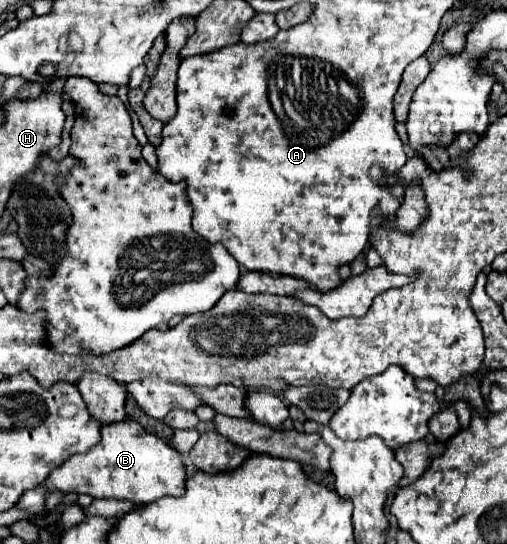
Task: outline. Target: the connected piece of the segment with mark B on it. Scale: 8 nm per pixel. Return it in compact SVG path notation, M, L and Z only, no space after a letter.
M122 421L100 427L102 441L90 449L88 453L72 455L62 467L56 467L50 473L50 479L42 483L42 487L34 487L34 491L26 491L22 499L16 503L18 509L28 511L32 517L44 515L46 499L50 493L76 493L90 495L92 499L118 499L132 503L150 503L166 495L180 497L184 493L186 471L180 459L180 453L166 445L156 435L150 435L136 421Z

